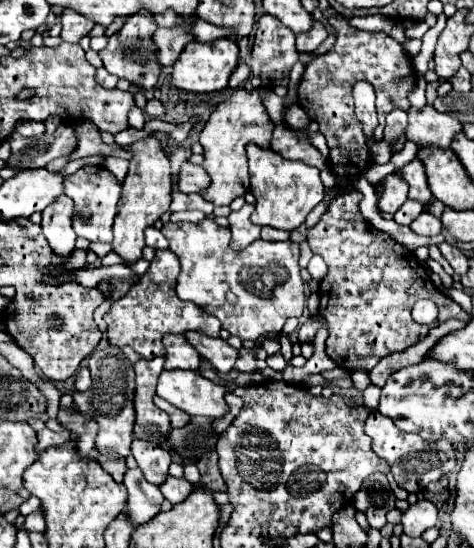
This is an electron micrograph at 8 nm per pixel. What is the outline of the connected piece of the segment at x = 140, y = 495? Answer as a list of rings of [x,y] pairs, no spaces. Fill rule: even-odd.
[[[139,467],[137,469],[129,469],[125,473],[123,485],[127,487],[127,493],[129,493],[127,515],[131,517],[131,521],[135,525],[147,523],[153,515],[157,515],[161,511],[163,495],[161,495],[159,487],[153,487],[153,483],[149,483],[141,475]]]

